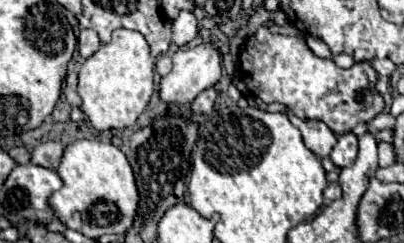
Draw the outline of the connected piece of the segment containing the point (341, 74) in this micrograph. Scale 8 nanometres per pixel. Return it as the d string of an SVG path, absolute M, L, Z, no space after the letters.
M265 24L259 26L259 30L251 38L245 40L243 52L239 54L239 74L245 80L245 84L251 90L251 94L259 96L265 104L279 102L279 104L287 106L297 118L303 118L303 120L321 120L337 136L351 132L359 122L365 122L365 124L371 122L385 108L383 96L379 92L375 92L377 72L367 62L357 62L349 70L337 68L333 60L317 58L309 50L309 46L305 44L305 40L295 38L295 36L273 34Z

